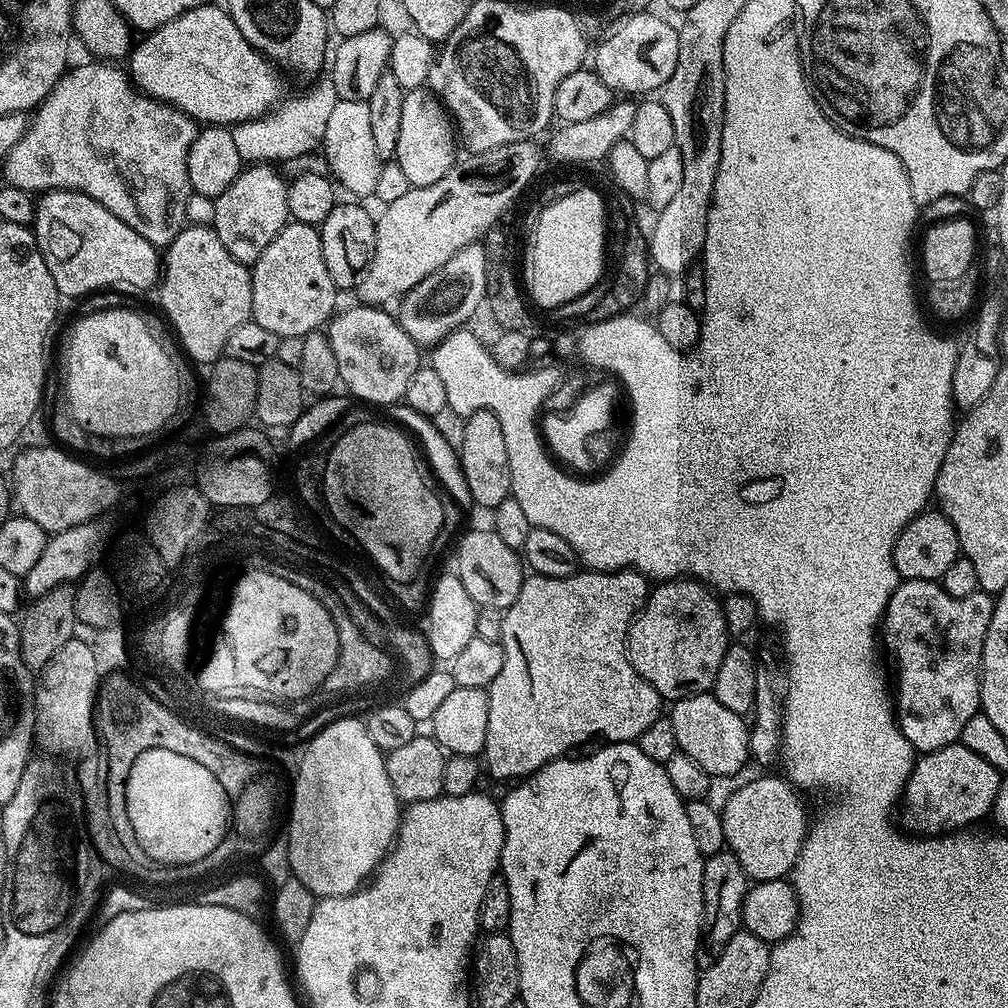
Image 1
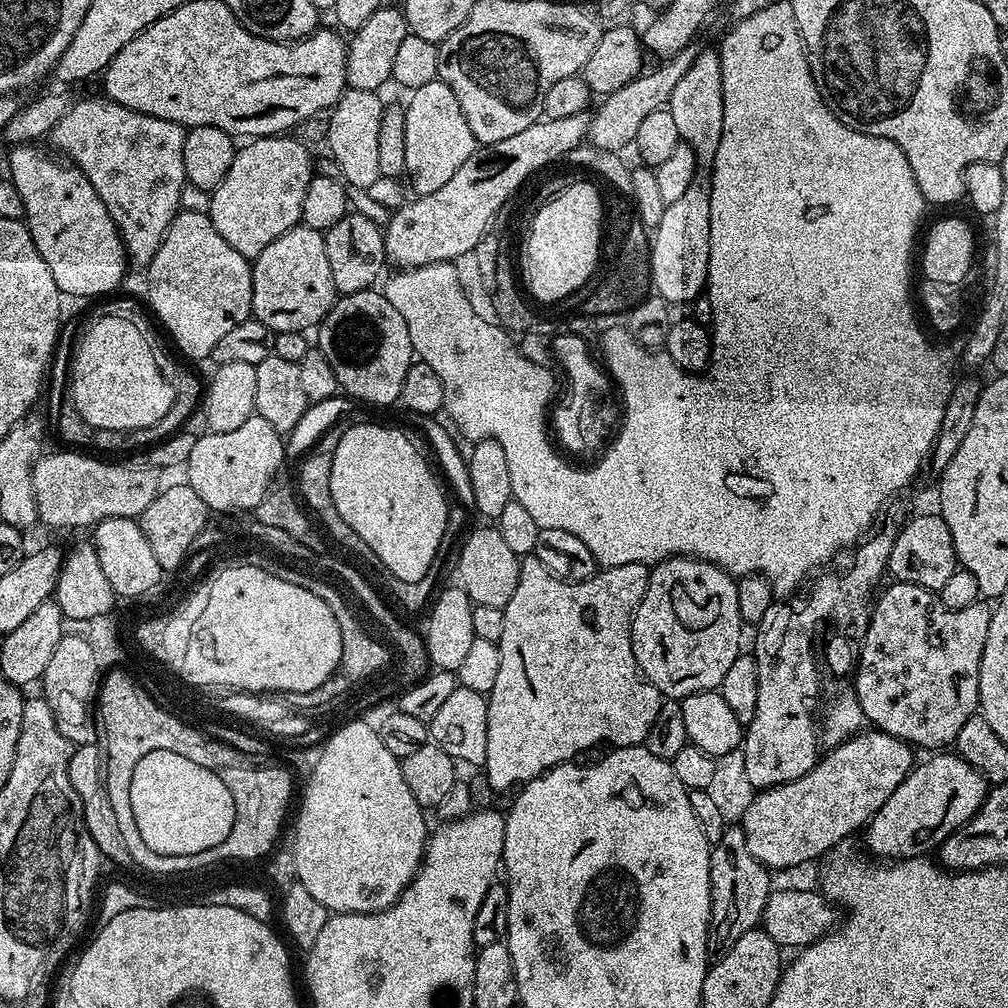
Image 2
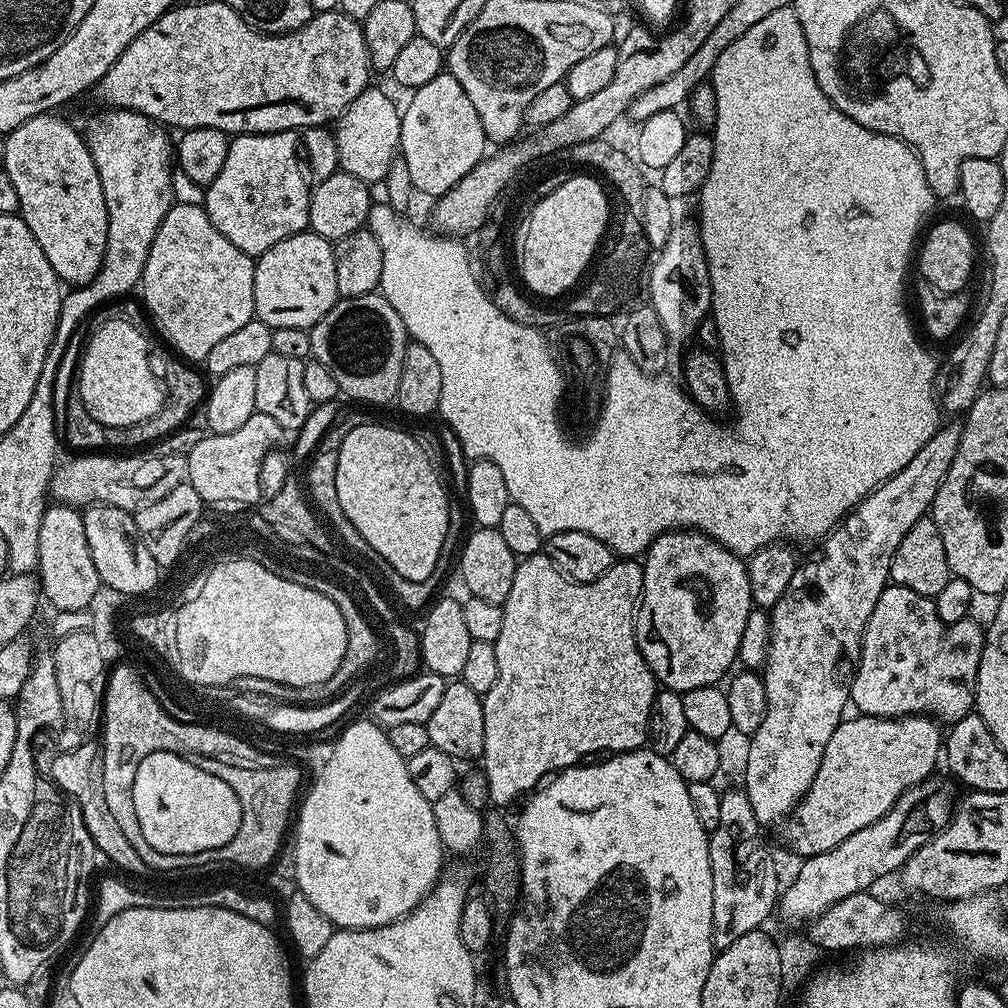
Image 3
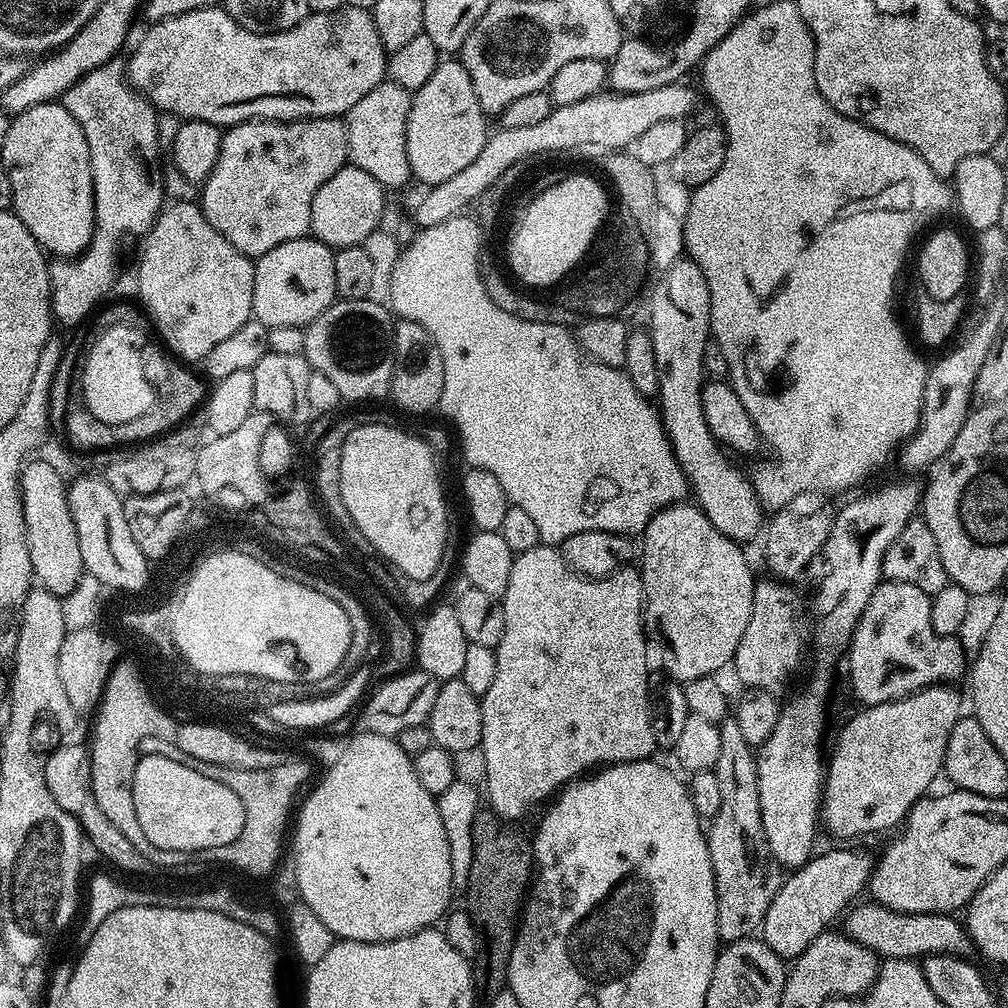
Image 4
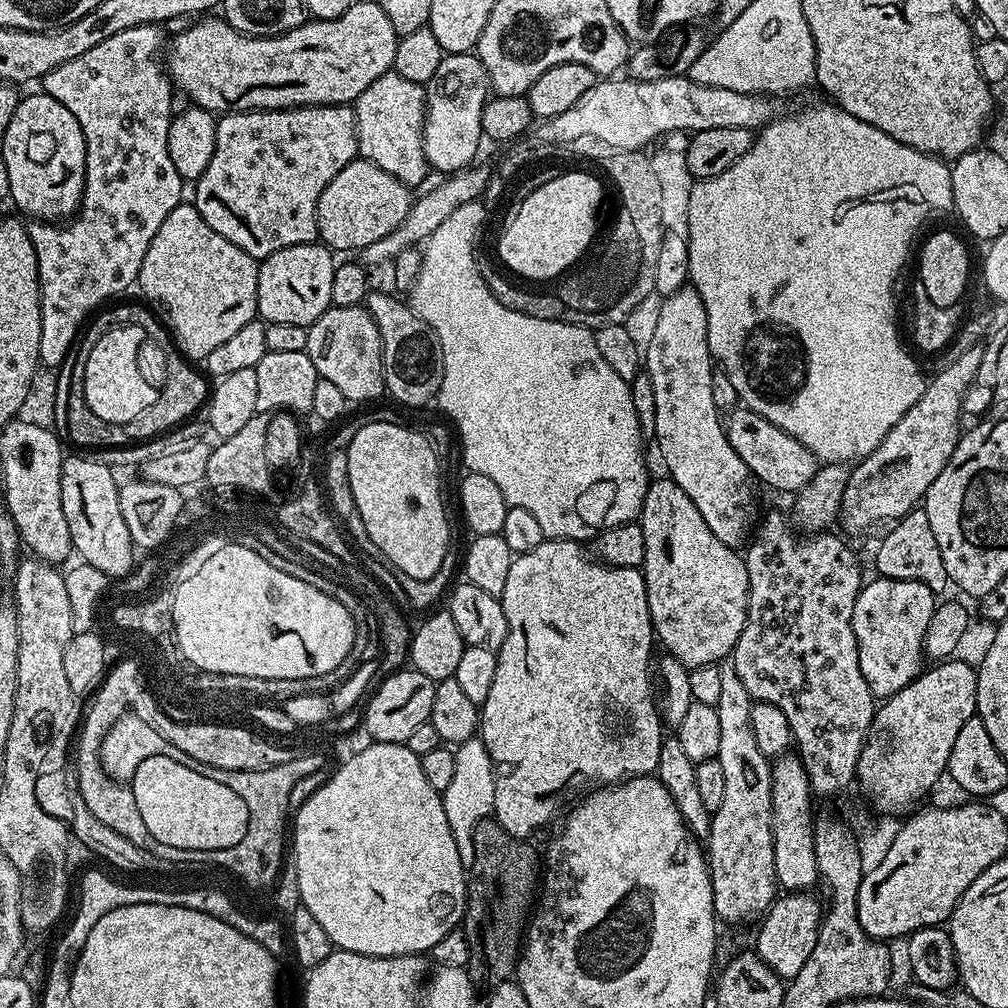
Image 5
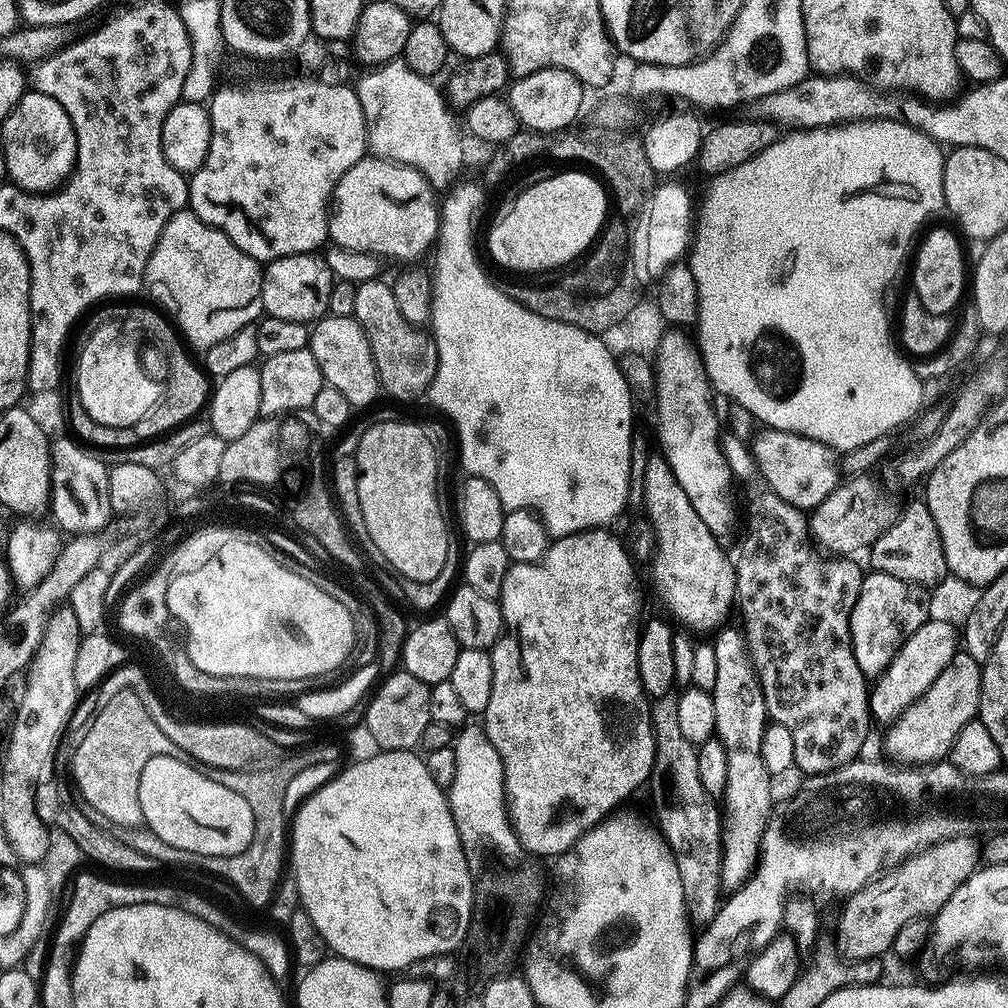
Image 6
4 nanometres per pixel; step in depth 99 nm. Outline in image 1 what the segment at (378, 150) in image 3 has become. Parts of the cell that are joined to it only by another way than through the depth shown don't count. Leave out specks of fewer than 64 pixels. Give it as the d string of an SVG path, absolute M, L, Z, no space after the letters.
M338 100L327 121L326 134L322 145L324 160L331 179L341 189L349 192L349 197L371 197L378 186L381 158L374 148L373 133L369 125L369 107L366 100Z

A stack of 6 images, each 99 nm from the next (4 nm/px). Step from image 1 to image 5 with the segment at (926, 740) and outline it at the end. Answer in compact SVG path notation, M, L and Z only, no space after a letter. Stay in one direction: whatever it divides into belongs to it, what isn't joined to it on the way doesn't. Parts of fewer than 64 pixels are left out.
M885 576L875 579L869 584L867 581L861 587L854 602L852 625L858 642L858 666L862 666L862 678L866 678L866 686L870 686L873 697L887 698L914 682L925 671L924 639L938 603L938 596L930 590L930 586L922 586L922 582L902 582Z

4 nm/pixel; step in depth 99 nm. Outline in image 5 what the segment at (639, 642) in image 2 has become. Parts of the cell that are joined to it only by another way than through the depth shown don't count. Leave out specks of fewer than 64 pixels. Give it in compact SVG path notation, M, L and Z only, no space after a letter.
M670 478L653 479L646 490L644 505L638 517L646 537L646 558L642 565L646 582L646 598L655 639L667 655L678 658L691 670L707 664L719 665L732 655L734 646L746 626L748 613L748 579L744 556L739 551L714 538L710 526L702 522L698 506L690 502L686 490Z

